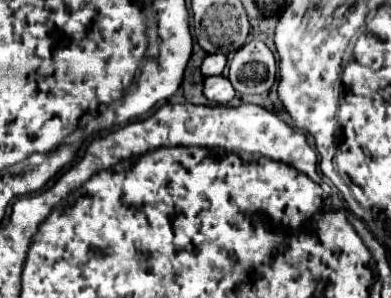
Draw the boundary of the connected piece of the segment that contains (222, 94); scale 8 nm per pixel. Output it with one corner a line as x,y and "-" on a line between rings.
214,75
214,77
206,77
204,79
204,97
208,101
214,103
228,103
234,97
234,87
230,85
230,81
222,75

